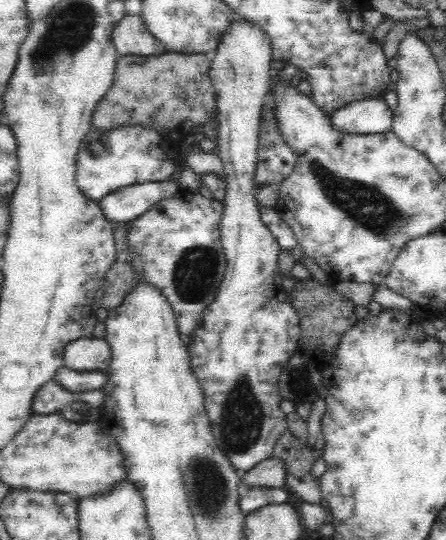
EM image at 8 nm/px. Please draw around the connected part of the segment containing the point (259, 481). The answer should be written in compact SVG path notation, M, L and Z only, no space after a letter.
M272 455L247 471L242 479L249 488L283 488L287 487L287 475L284 462L279 457Z

